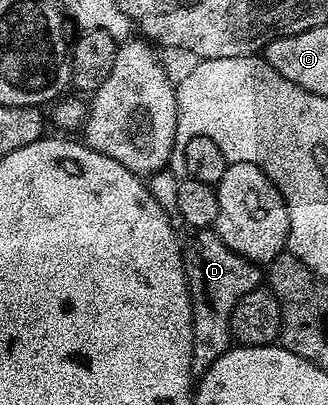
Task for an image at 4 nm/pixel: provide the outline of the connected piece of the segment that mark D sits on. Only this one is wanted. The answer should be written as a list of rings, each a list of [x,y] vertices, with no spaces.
[[[213,228],[199,229],[193,234],[194,238],[190,241],[190,246],[187,244],[184,249],[184,264],[186,266],[186,285],[190,289],[190,306],[192,307],[192,323],[194,324],[194,338],[192,339],[192,355],[194,356],[194,373],[201,375],[208,371],[208,367],[218,357],[225,357],[226,353],[232,348],[232,338],[230,335],[230,316],[232,311],[236,307],[236,303],[240,303],[240,299],[244,299],[244,295],[248,295],[248,291],[259,288],[264,281],[264,273],[262,273],[255,262],[244,259],[239,253],[234,253],[229,247],[219,239],[217,233],[214,232]]]

